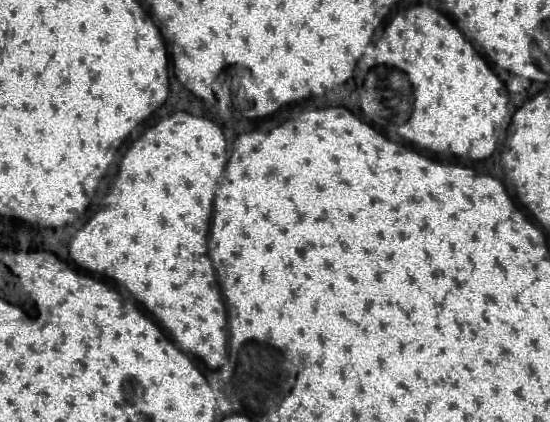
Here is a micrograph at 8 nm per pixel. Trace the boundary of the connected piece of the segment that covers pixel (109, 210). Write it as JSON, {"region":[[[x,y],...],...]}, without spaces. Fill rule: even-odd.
{"region":[[[176,111],[174,115],[160,121],[158,125],[148,127],[142,136],[136,140],[136,143],[130,147],[130,151],[124,155],[122,165],[120,165],[118,181],[112,187],[112,193],[106,197],[106,201],[108,201],[106,209],[96,213],[88,221],[88,225],[74,235],[72,245],[70,245],[70,255],[78,265],[82,265],[82,269],[92,271],[92,273],[94,271],[96,273],[106,273],[106,275],[114,277],[118,283],[126,285],[138,304],[142,305],[157,322],[162,323],[170,331],[179,349],[189,356],[204,361],[210,369],[220,369],[224,365],[227,360],[226,347],[228,347],[226,303],[222,299],[222,291],[218,287],[218,279],[214,275],[214,265],[210,263],[210,255],[208,255],[208,247],[206,247],[206,239],[208,239],[208,233],[210,233],[210,219],[212,219],[212,211],[214,211],[216,187],[218,187],[218,181],[220,181],[220,177],[226,169],[226,161],[228,161],[226,145],[227,140],[219,125],[212,123],[206,117],[198,117],[198,115],[192,115],[184,111]]]}

